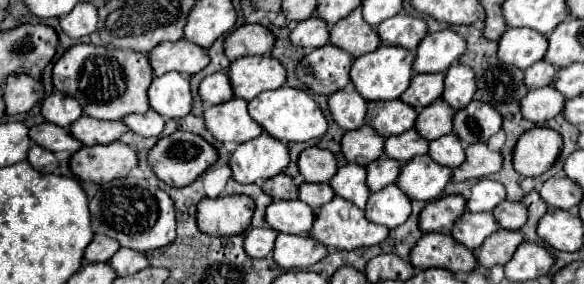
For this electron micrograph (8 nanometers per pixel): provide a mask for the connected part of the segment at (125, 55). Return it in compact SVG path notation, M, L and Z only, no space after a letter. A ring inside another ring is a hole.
M76 44L66 50L52 70L54 88L80 102L82 112L98 120L120 120L124 114L146 112L148 96L146 90L152 82L152 68L144 54L130 50L116 50L104 46Z

